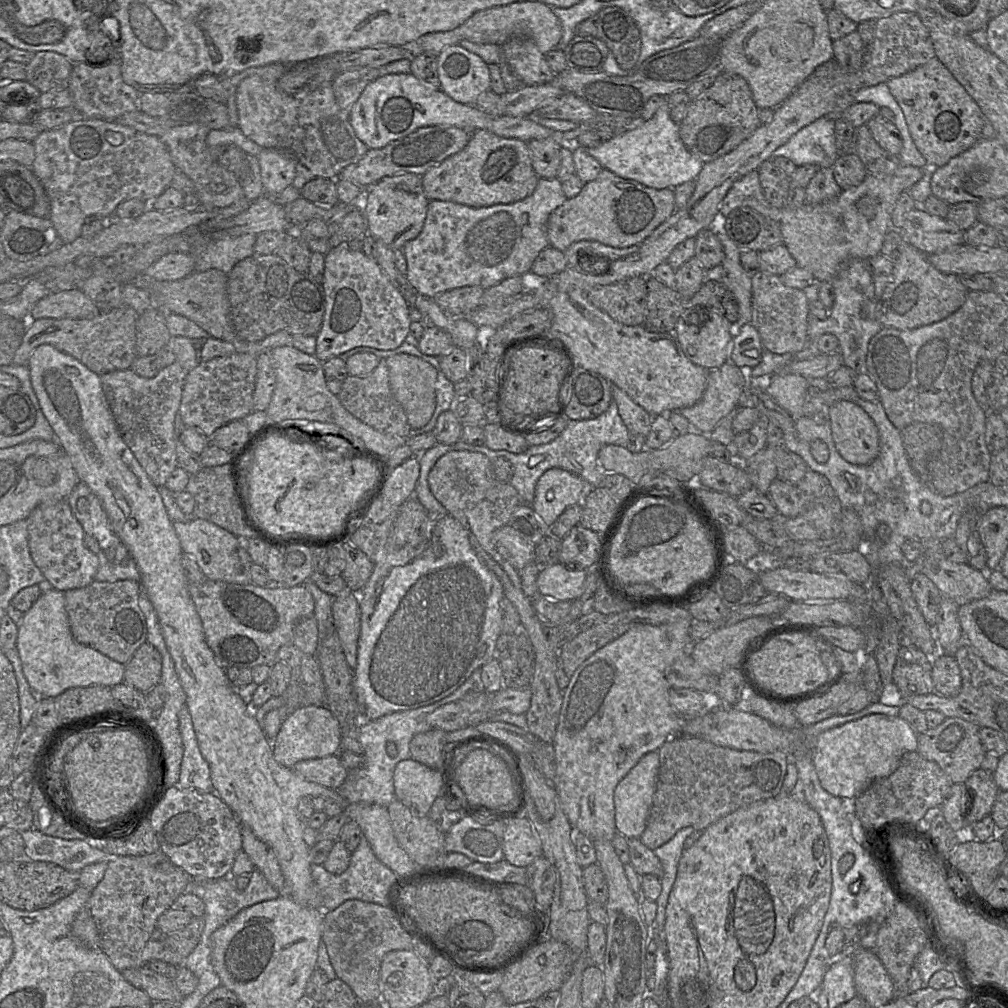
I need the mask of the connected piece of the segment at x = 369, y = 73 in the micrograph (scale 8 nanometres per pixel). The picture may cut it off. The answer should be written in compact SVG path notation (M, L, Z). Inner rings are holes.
M362 67L338 73L332 81L336 101L347 114L365 87L380 77L379 68Z

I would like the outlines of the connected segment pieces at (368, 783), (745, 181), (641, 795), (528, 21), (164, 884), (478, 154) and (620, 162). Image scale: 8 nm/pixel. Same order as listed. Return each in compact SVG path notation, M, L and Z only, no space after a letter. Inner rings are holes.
M481 668L476 669L455 692L438 702L413 710L394 712L376 720L360 722L359 737L364 749L365 764L361 768L348 770L344 783L335 790L349 803L368 803L388 807L396 799L394 788L394 770L396 765L402 760L411 758L410 742L412 738L416 734L432 729L427 722L427 715L443 705L462 699L468 693L475 692L485 692L481 678ZM389 742L395 743L397 747L397 754L394 757L387 753L386 746Z
M753 170L737 180L729 189L719 208L719 220L733 210L750 207L758 213L778 222L778 209L766 200L759 181L758 170Z
M649 752L640 759L616 786L614 791L616 829L617 833L627 839L640 838L646 828L656 791L659 766L658 752Z
M515 2L478 11L453 30L430 33L401 47L407 50L409 57L415 57L424 52L438 55L445 48L457 45L462 40L480 44L502 45L512 37L528 37L532 39L540 52L545 54L552 49L558 49L557 45L562 37L561 22L552 9L542 2Z
M161 851L145 856L114 856L108 859L105 874L92 891L88 908L99 931L100 948L118 971L145 965L142 952L147 942L153 938L158 918L171 908L181 894L190 889L192 879Z
M486 130L471 132L467 145L458 153L428 170L422 177L429 201L451 201L469 207L514 203L530 196L539 176L532 167L528 143L498 136Z
M667 99L663 100L651 119L624 133L616 134L610 140L602 141L595 148L587 148L587 151L604 169L655 189L674 189L685 182L695 181L704 164L684 146L679 124L670 116Z

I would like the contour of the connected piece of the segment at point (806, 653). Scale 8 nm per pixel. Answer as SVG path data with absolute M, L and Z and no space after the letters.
M803 633L781 634L767 641L750 656L748 670L757 689L779 697L814 689L830 679L830 670L822 660L822 653Z

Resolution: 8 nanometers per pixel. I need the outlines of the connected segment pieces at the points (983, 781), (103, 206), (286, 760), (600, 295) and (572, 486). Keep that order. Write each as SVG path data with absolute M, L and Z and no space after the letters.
M982 768L975 770L964 783L968 794L966 795L966 801L964 804L964 810L966 807L970 809L970 817L968 820L968 827L973 826L975 823L981 821L986 816L991 816L992 808L996 800L997 794L1000 792L1000 789L995 783L993 773L987 772Z
M87 118L72 121L50 130L43 130L33 141L35 160L32 171L42 183L51 205L50 220L64 244L81 236L85 219L99 216L110 221L117 206L126 200L153 201L170 187L177 169L167 146L160 137L120 125L115 121Z
M326 705L302 707L284 721L278 735L272 740L272 747L276 762L291 769L303 760L337 755L341 749L340 724Z
M635 276L586 290L588 300L627 326L643 325L647 306L647 276Z
M551 468L537 481L531 507L550 528L566 508L582 501L583 487L584 481L579 476L561 468Z

